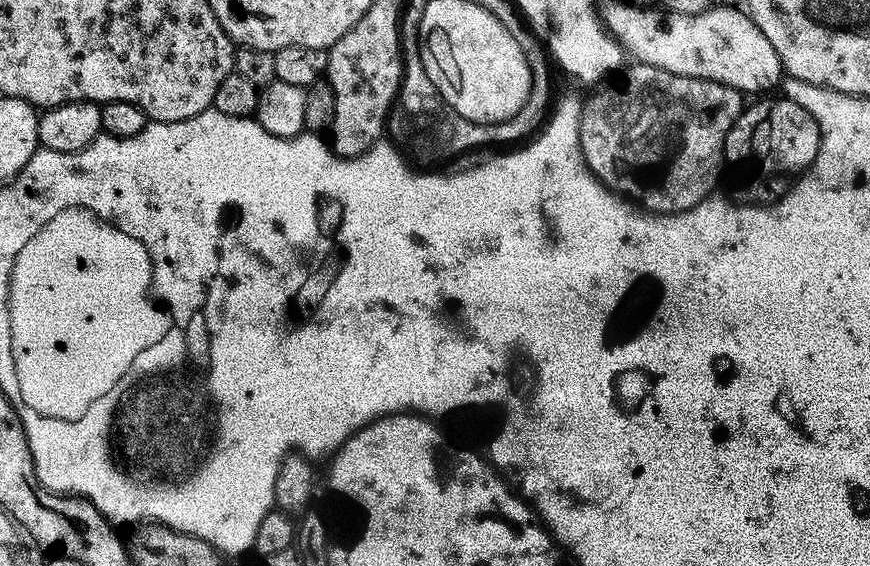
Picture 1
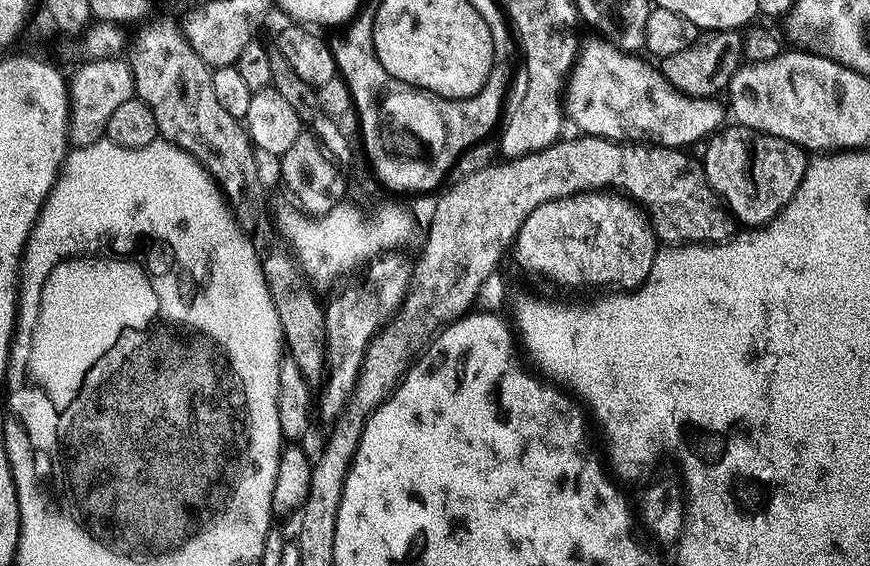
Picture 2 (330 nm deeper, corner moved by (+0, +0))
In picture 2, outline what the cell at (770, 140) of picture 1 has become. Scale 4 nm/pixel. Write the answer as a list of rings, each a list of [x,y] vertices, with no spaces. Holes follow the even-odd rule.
[[[731,127],[717,131],[707,141],[702,174],[739,223],[741,220],[744,226],[766,224],[794,198],[809,157],[805,149],[789,140],[765,136],[752,128]]]

